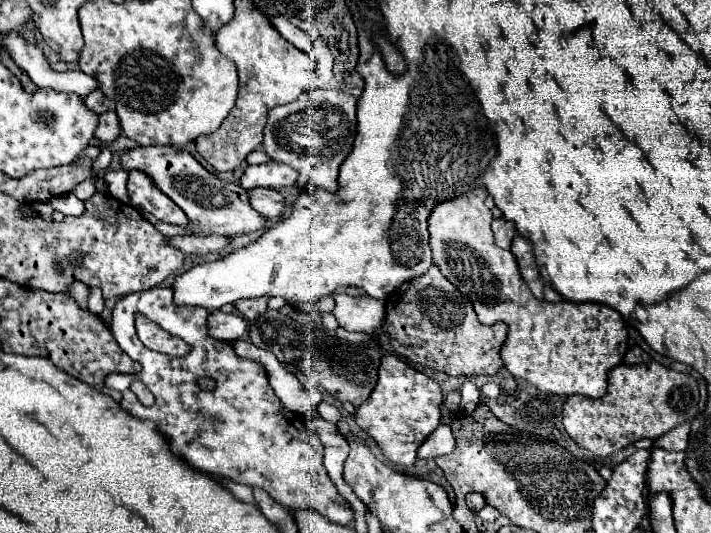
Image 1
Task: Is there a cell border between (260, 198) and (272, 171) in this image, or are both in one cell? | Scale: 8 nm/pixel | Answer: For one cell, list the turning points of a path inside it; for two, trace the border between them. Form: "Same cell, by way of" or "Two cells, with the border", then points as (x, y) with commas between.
Two cells, with the border (248, 191), (258, 187), (272, 188), (280, 191)

